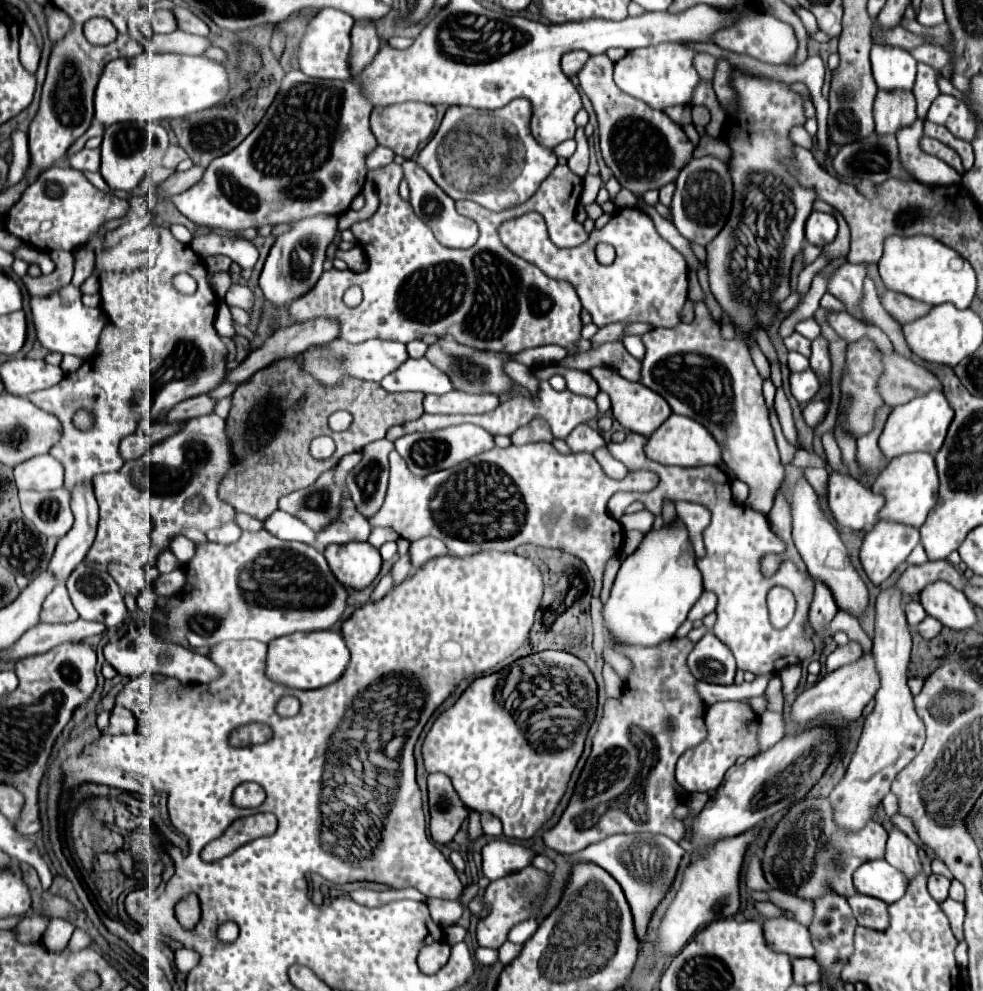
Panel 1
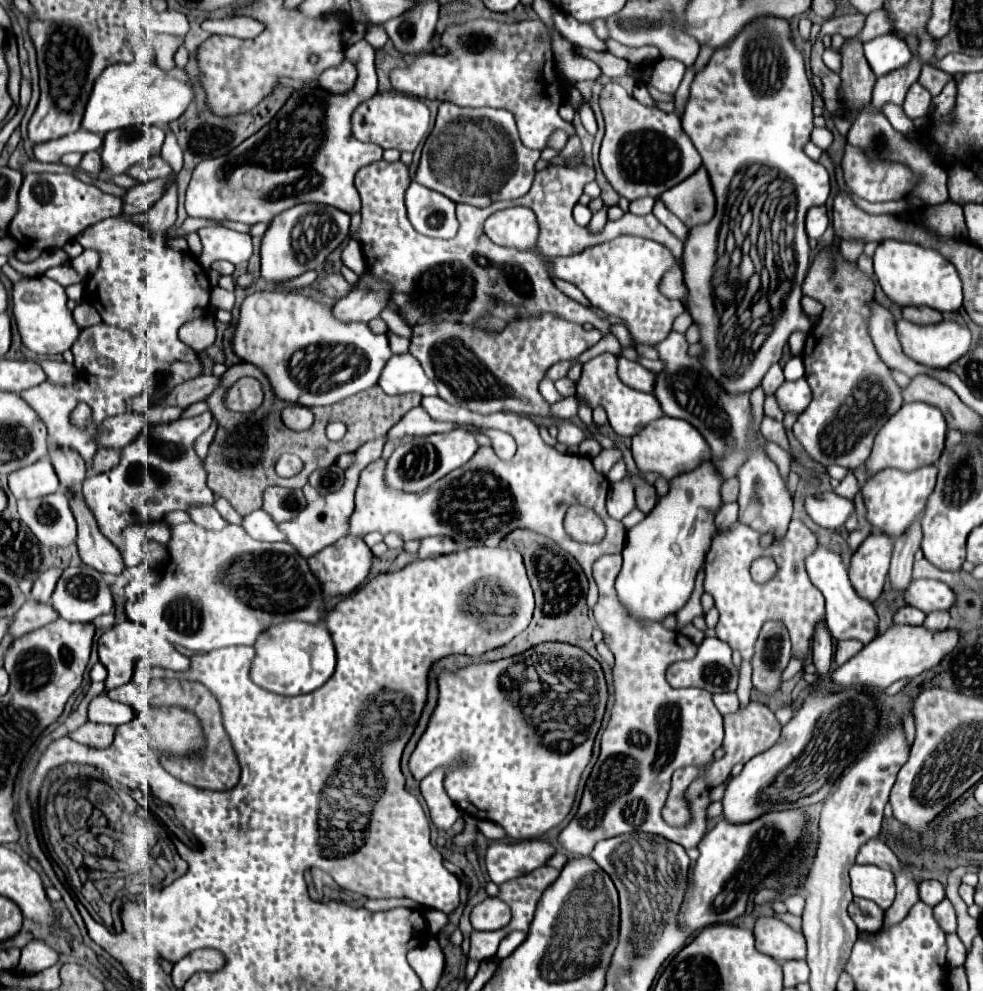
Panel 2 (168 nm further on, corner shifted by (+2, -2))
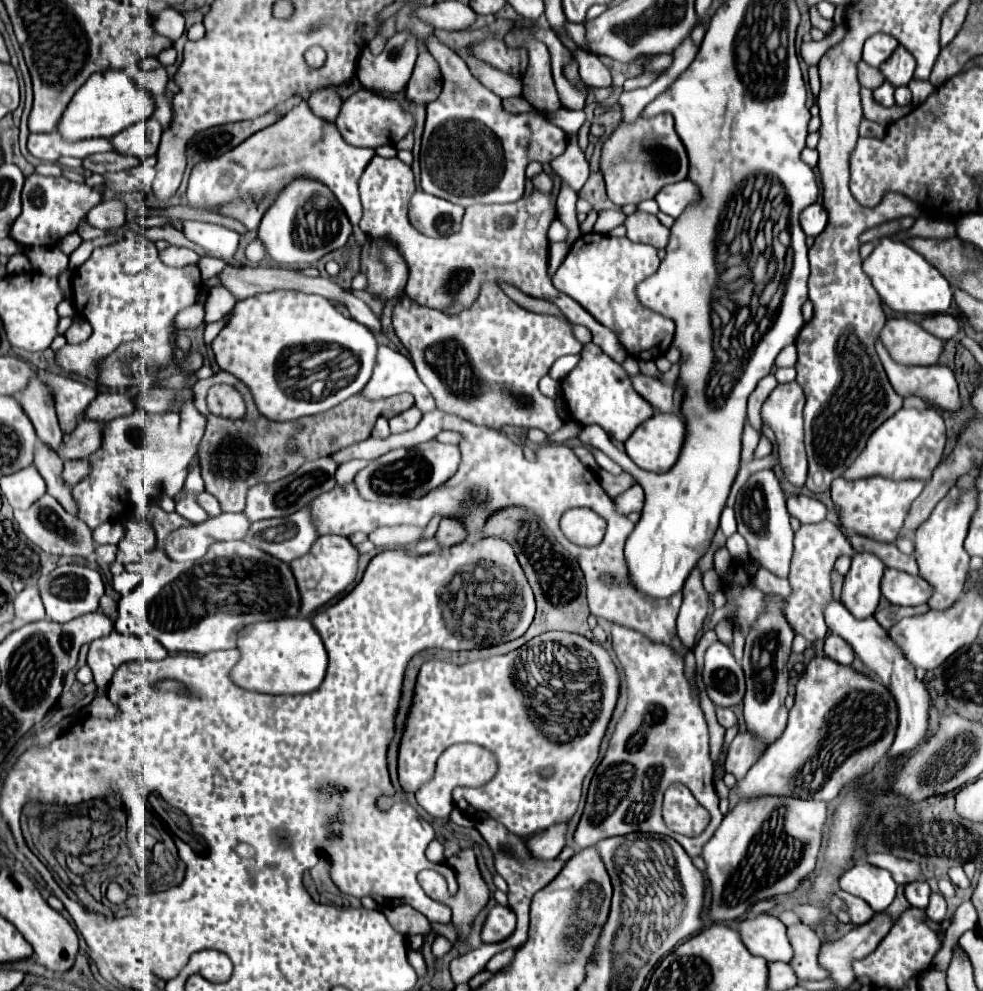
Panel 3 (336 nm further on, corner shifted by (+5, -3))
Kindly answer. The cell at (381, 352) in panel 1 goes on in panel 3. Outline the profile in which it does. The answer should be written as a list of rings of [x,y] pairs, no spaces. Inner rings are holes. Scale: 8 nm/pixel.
[[[277,289],[239,301],[229,315],[229,323],[211,343],[211,349],[219,369],[235,375],[249,387],[263,417],[271,421],[297,421],[305,415],[323,413],[359,393],[371,379],[377,341],[365,325],[341,315],[325,297]],[[311,343],[331,345],[331,349],[341,349],[341,353],[333,353],[335,359],[327,363],[331,367],[317,375],[283,377],[287,375],[287,357]]]

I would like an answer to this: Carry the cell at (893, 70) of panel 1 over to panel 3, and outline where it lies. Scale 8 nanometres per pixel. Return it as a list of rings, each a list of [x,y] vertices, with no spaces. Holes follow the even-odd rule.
[[[875,33],[865,41],[863,47],[863,61],[869,63],[871,67],[879,67],[897,47],[899,43],[895,41],[895,37],[885,35],[885,33]]]

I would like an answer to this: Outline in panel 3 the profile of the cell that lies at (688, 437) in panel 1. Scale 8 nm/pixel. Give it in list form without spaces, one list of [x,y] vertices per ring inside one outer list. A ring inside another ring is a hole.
[[[655,411],[653,417],[649,417],[645,423],[641,423],[633,435],[625,441],[625,451],[627,455],[633,459],[633,463],[645,471],[653,471],[653,473],[665,473],[669,471],[681,451],[685,439],[685,423],[681,417],[675,417],[675,413],[661,413]]]

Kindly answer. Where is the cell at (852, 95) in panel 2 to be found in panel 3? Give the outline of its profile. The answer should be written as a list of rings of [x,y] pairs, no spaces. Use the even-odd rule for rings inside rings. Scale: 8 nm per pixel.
[[[865,61],[859,63],[859,83],[867,89],[877,89],[881,83],[885,81],[883,73],[871,65],[867,65]]]

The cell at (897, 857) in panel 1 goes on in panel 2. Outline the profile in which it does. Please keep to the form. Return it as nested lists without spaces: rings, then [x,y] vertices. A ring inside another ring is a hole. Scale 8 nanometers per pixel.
[[[902,864],[900,872],[896,872],[896,900],[884,914],[884,926],[900,922],[914,902],[918,902],[918,884],[906,864]]]

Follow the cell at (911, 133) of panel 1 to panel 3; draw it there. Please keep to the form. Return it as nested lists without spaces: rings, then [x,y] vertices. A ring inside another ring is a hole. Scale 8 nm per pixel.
[[[885,81],[881,87],[877,87],[877,89],[873,91],[873,95],[875,95],[875,99],[877,99],[881,105],[885,105],[885,107],[891,107],[891,105],[895,105],[893,91],[895,91],[895,87],[893,87],[889,81]]]

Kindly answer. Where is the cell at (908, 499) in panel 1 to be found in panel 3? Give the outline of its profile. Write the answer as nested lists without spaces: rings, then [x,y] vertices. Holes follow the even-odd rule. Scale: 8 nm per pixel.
[[[867,477],[857,481],[835,479],[830,488],[831,499],[839,509],[839,521],[843,529],[881,543],[893,543],[897,539],[911,503],[919,497],[921,491],[921,481],[889,481],[885,477]]]

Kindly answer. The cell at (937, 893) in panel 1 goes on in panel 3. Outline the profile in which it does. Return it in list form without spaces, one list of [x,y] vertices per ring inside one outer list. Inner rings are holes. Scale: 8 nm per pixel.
[[[915,881],[905,887],[905,897],[911,907],[925,909],[929,903],[929,893],[931,893],[931,889],[929,889],[927,881]]]

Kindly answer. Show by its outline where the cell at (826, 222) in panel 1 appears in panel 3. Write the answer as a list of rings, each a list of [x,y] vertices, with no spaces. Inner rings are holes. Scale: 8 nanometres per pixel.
[[[813,203],[813,205],[809,205],[801,211],[799,221],[801,221],[801,227],[803,227],[805,235],[817,237],[827,225],[827,211],[823,209],[821,203]]]

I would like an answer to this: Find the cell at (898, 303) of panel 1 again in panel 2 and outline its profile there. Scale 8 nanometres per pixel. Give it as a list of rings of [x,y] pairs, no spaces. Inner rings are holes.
[[[906,306],[902,308],[902,318],[912,320],[914,324],[936,324],[942,320],[942,314],[928,306]]]

